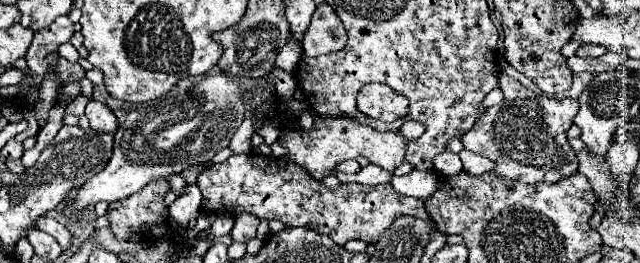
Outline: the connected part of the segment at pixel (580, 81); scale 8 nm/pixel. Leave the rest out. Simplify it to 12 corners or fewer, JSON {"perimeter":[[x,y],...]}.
{"perimeter":[[573,74],[573,86],[555,97],[579,98],[593,74]]}

